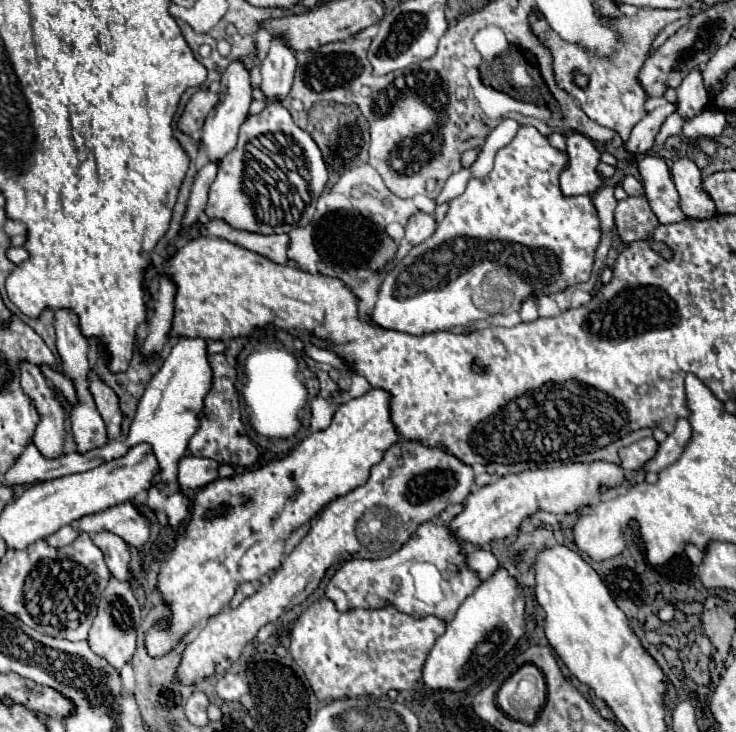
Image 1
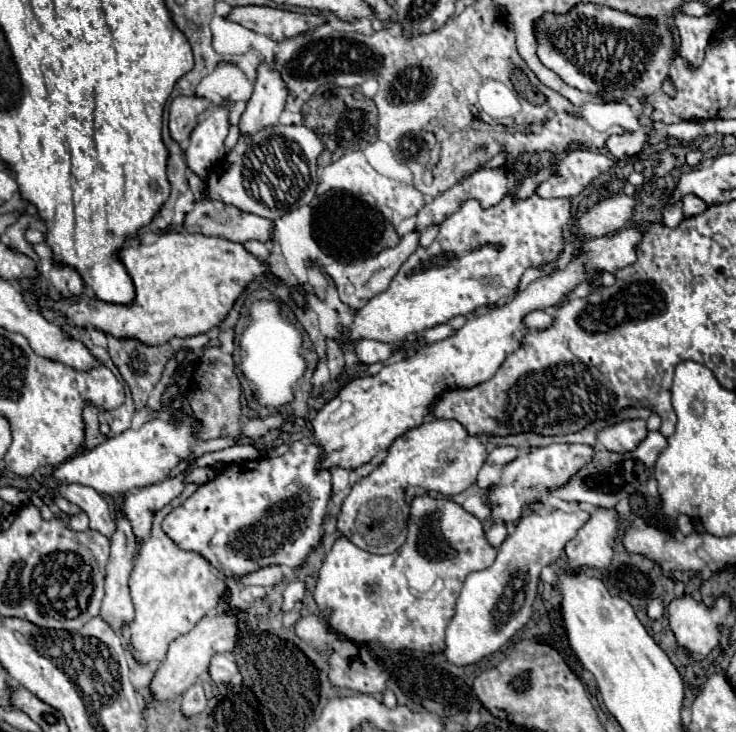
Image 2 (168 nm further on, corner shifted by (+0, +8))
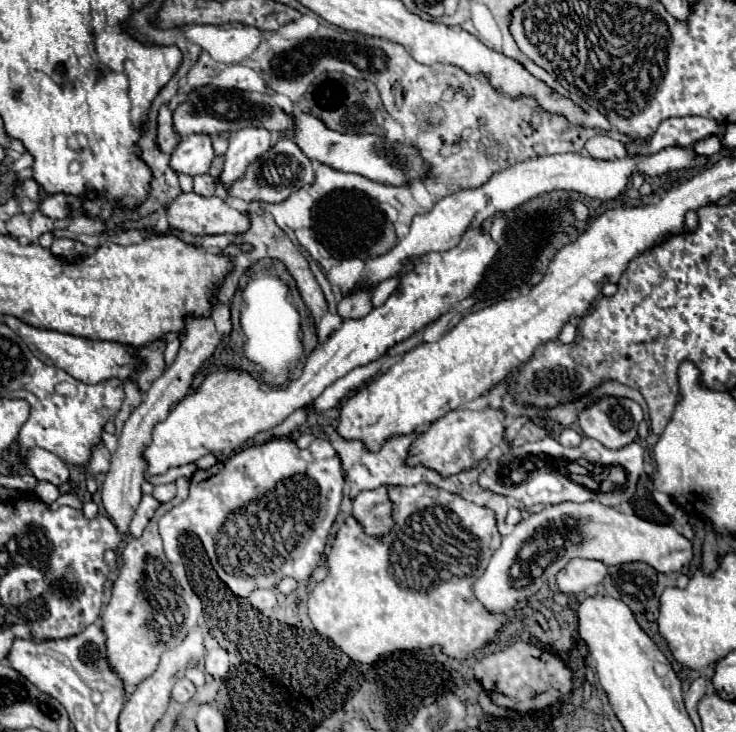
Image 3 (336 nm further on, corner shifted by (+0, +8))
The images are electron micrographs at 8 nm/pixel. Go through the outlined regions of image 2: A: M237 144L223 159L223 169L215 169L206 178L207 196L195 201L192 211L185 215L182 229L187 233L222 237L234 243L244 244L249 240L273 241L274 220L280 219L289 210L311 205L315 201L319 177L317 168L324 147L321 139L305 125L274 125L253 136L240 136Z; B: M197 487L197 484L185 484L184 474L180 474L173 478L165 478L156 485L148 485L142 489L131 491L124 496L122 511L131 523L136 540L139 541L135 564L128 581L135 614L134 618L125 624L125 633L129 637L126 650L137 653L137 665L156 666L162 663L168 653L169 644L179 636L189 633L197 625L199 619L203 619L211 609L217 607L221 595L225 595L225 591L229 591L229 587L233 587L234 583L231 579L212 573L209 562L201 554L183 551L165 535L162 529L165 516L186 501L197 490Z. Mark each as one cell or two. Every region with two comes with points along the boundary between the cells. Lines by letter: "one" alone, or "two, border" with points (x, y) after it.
A: two, border (206, 197), (233, 204), (245, 212), (258, 214), (272, 221)
B: two, border (186, 484), (177, 496), (165, 504), (152, 517), (148, 535), (139, 541)

